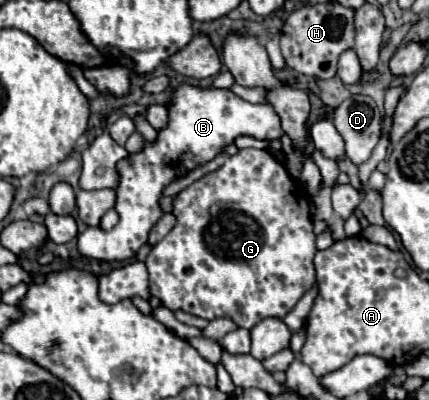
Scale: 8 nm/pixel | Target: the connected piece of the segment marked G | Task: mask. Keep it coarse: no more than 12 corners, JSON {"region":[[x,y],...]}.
{"region":[[239,148],[147,254],[169,310],[251,330],[315,284],[311,198]]}

